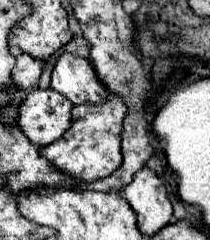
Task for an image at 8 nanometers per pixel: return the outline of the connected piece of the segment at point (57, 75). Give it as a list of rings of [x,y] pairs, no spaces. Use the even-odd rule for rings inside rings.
[[[64,52],[52,70],[52,88],[72,104],[106,102],[108,90],[98,80],[98,74],[88,58]]]

